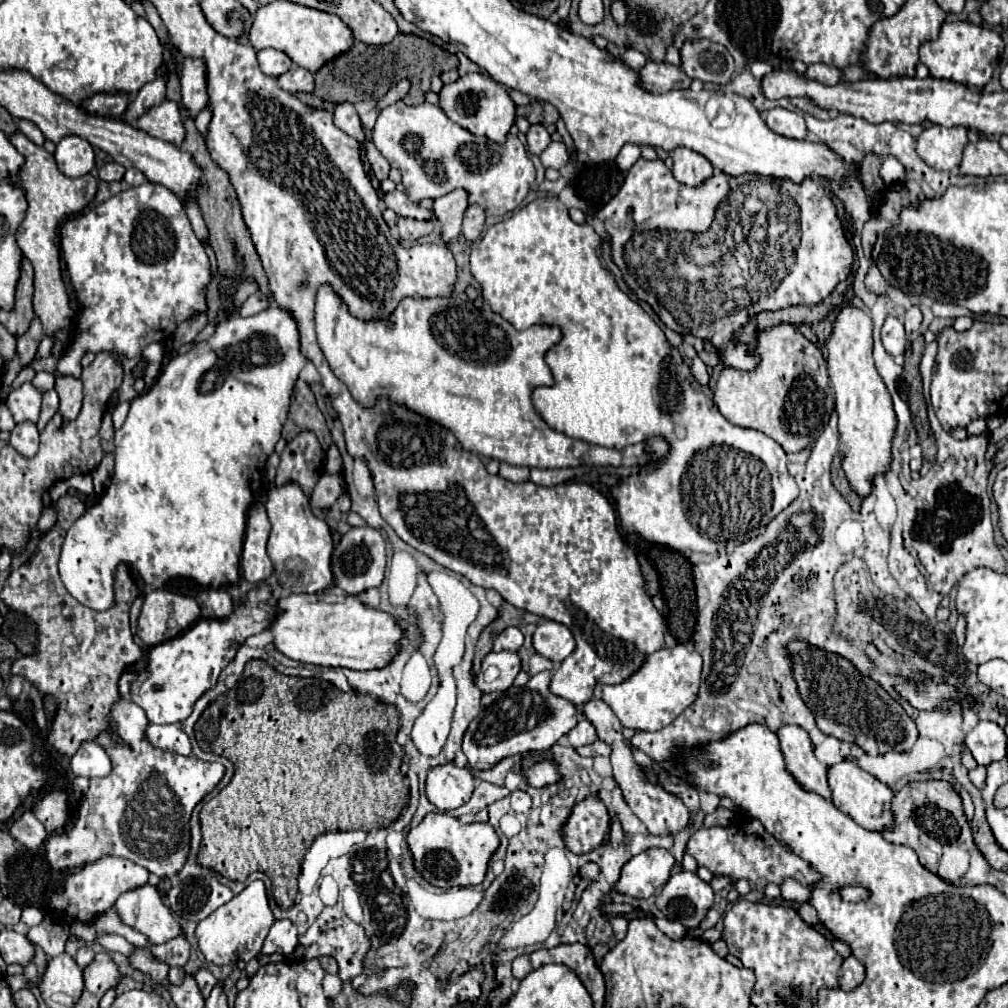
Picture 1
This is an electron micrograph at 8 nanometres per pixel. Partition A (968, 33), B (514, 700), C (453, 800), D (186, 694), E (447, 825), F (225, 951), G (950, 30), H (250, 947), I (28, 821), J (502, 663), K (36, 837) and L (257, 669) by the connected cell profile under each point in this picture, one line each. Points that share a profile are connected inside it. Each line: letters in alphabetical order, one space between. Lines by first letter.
A G
B
C
D
E
F H
I K
J
L

